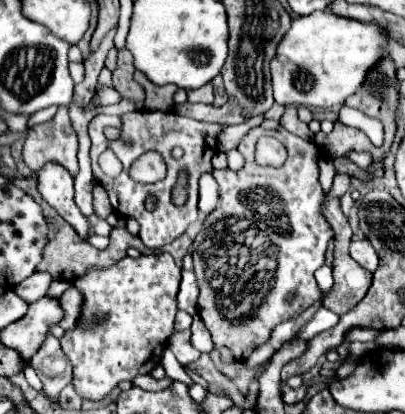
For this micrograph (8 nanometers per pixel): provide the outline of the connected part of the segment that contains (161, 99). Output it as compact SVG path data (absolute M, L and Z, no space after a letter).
M134 72L134 80L138 82L138 84L142 84L145 90L145 101L144 108L150 111L171 111L173 109L173 96L177 91L178 87L173 84L168 84L164 86L156 86L156 84L152 84L142 72Z

